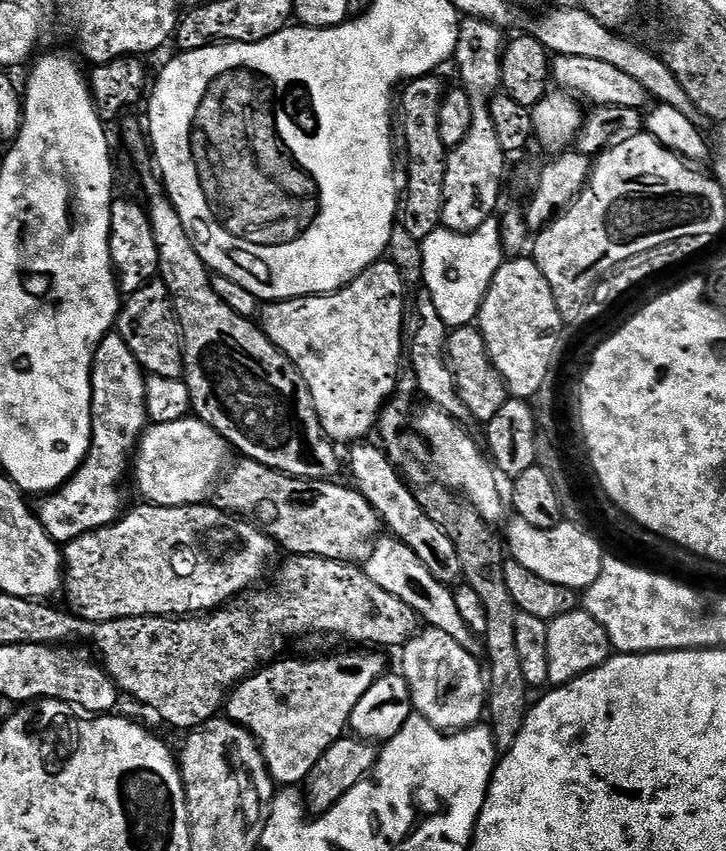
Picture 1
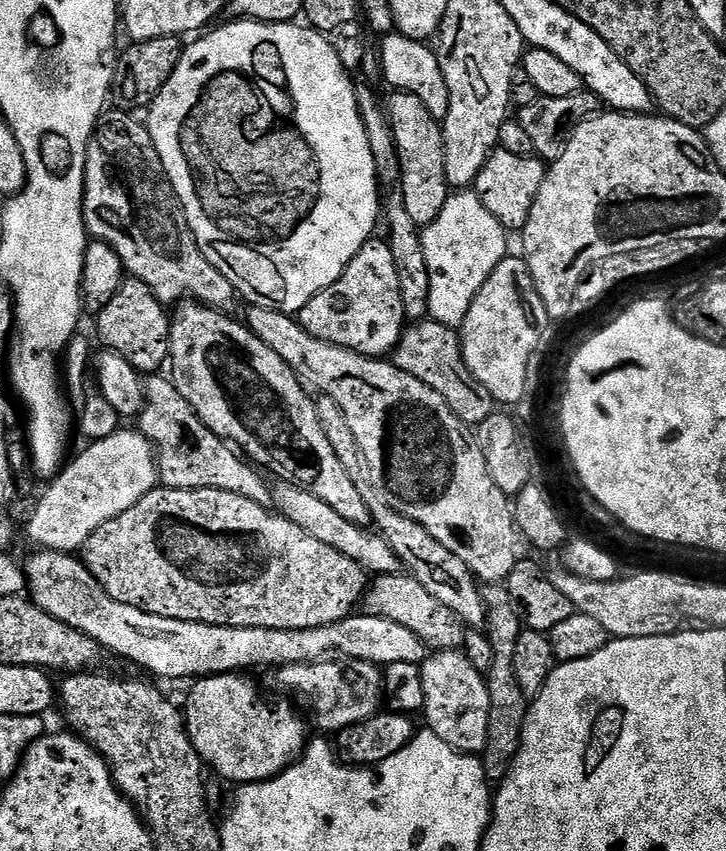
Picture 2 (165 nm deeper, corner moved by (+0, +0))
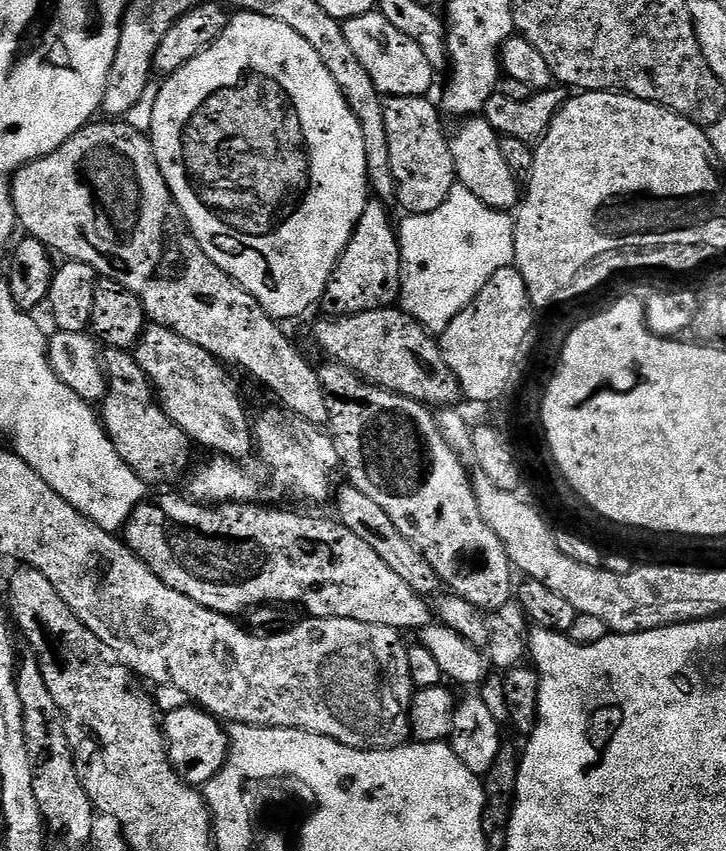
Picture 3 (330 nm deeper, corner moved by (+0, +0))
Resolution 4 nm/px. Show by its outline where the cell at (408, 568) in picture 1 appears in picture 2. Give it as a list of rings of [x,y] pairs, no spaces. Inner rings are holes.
[[[287,482],[277,484],[280,485],[277,488],[275,485],[274,488],[275,505],[280,506],[279,511],[290,522],[294,522],[294,526],[302,526],[302,530],[318,538],[318,542],[326,542],[328,546],[334,546],[336,550],[358,562],[369,573],[388,576],[391,572],[401,571],[401,557],[380,535],[379,531],[362,524],[348,522],[346,518],[342,518],[342,514],[338,514],[338,510],[334,510],[334,506],[328,506],[326,502],[322,502],[322,498],[310,494],[297,484]]]

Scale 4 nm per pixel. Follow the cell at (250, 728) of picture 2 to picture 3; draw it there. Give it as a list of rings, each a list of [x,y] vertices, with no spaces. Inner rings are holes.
[[[199,706],[169,708],[163,713],[164,739],[168,742],[168,757],[174,770],[193,786],[203,786],[224,769],[230,751],[225,725]]]

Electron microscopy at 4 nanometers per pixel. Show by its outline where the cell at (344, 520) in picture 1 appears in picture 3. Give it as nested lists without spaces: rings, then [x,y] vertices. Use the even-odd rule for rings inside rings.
[[[105,347],[102,363],[108,390],[102,401],[104,409],[100,408],[98,415],[122,460],[148,486],[160,484],[163,480],[176,480],[180,475],[183,477],[193,463],[194,445],[164,412],[164,407],[156,398],[152,381],[146,378],[142,366],[138,366],[135,355],[122,348]]]

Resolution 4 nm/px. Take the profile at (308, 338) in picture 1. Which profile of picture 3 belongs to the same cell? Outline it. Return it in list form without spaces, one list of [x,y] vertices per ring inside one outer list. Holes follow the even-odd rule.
[[[369,199],[346,250],[332,271],[322,300],[333,308],[336,316],[362,314],[366,310],[386,308],[397,303],[400,294],[400,238],[388,208],[385,201]]]

